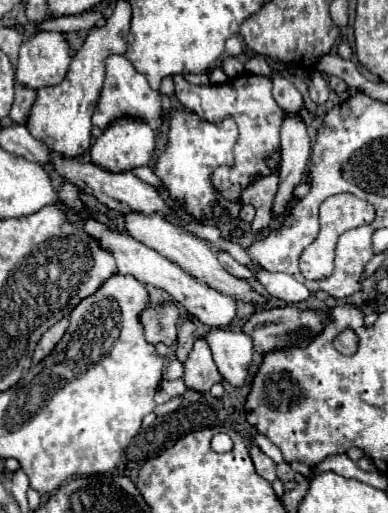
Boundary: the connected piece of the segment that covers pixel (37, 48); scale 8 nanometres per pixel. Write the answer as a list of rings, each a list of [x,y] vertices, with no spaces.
[[[36,33],[20,47],[16,83],[42,89],[58,85],[70,65],[70,47],[64,33]]]

